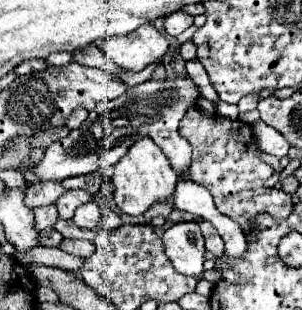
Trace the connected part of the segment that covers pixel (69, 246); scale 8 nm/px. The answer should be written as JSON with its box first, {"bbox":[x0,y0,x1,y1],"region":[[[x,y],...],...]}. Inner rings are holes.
{"bbox":[60,240,94,258],"region":[[[62,240],[60,250],[74,254],[74,256],[82,256],[88,258],[94,252],[94,244],[90,240]]]}

